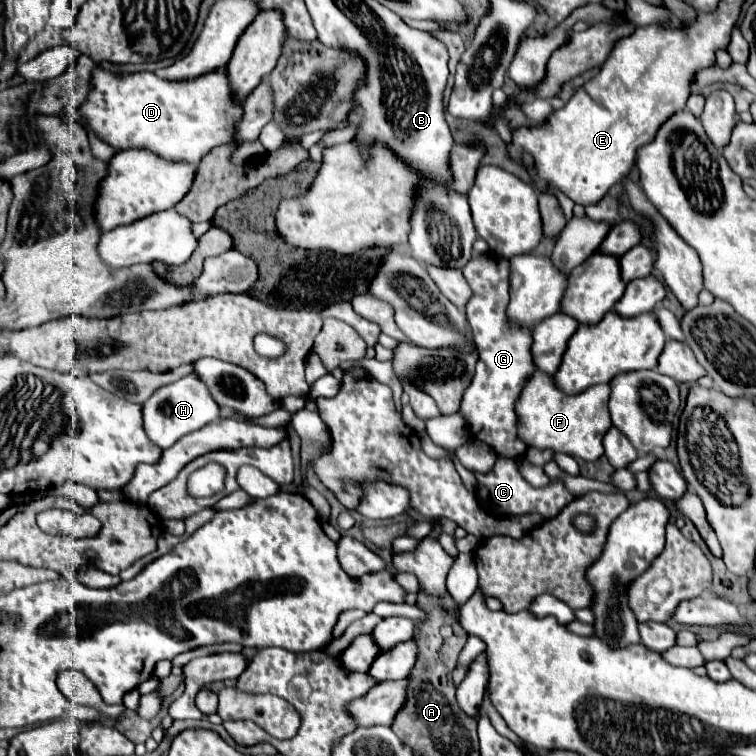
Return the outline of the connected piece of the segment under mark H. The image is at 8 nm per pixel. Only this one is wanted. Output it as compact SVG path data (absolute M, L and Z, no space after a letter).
M191 373L171 385L159 387L149 401L143 403L143 421L145 421L145 433L147 437L159 445L161 449L171 447L187 433L193 433L203 426L216 421L220 417L220 407L213 401L209 389L199 381L197 373Z

